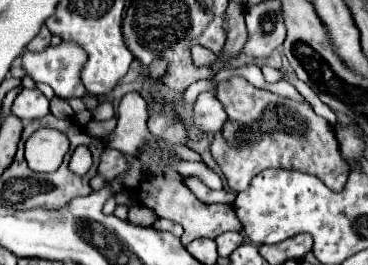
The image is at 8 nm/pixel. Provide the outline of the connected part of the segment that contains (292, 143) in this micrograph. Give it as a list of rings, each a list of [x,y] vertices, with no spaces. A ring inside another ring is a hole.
[[[243,77],[219,81],[217,97],[227,113],[227,119],[239,123],[237,145],[231,145],[221,133],[213,137],[211,153],[227,177],[229,187],[239,193],[245,191],[251,179],[263,169],[295,169],[319,177],[331,191],[339,193],[349,177],[347,163],[339,157],[339,143],[333,125],[315,115],[307,101],[293,101],[275,95],[267,89],[257,89]],[[293,129],[293,133],[285,131]]]

